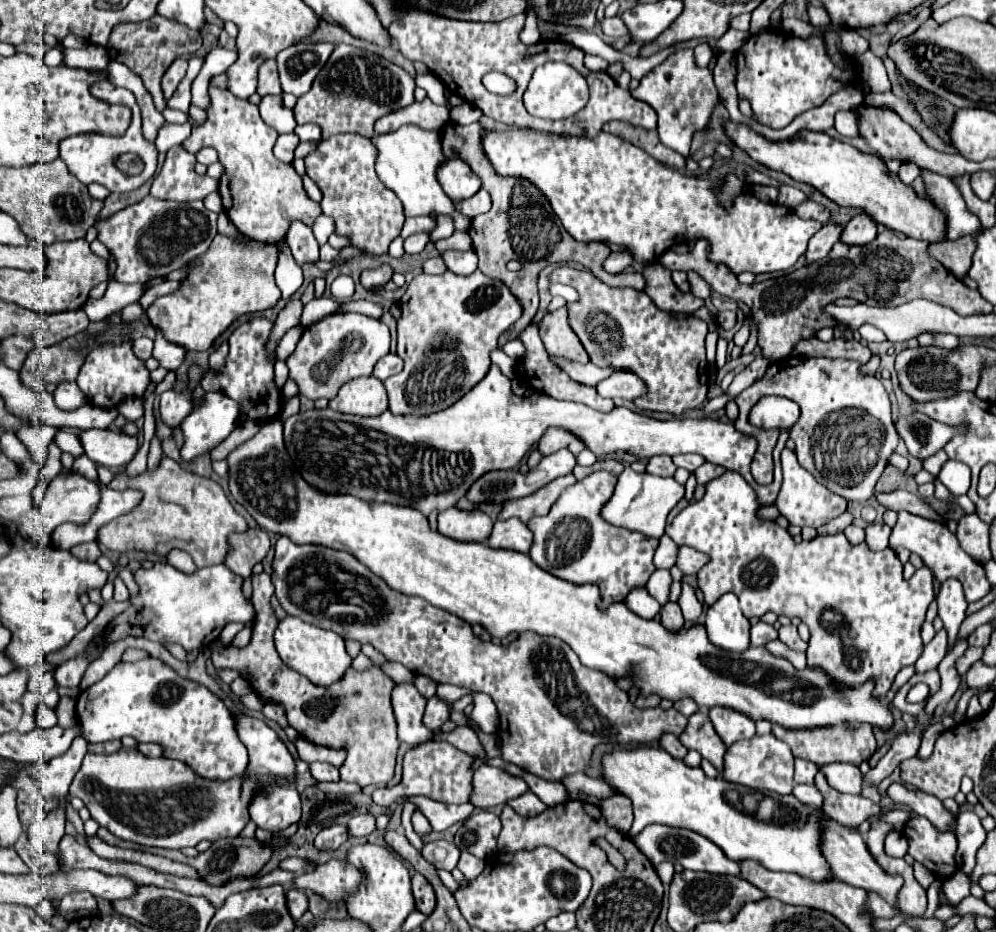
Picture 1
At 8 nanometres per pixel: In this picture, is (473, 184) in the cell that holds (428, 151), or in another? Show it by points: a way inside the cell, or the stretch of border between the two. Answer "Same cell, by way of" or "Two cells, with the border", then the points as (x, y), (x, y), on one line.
Two cells, with the border (447, 159), (446, 162), (444, 162), (442, 166), (438, 168), (437, 177), (440, 186), (442, 186), (442, 190), (444, 190), (444, 192), (455, 203)

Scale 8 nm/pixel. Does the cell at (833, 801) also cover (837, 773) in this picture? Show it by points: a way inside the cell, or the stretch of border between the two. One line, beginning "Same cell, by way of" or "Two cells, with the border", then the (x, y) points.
Two cells, with the border (819, 771), (826, 777), (826, 780), (829, 782), (829, 785), (832, 788), (834, 788), (834, 790), (837, 790), (841, 793), (861, 795)

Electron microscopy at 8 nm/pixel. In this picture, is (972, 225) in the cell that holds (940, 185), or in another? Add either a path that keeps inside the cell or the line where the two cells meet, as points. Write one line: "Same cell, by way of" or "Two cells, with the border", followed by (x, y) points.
Same cell, by way of (954, 206)

